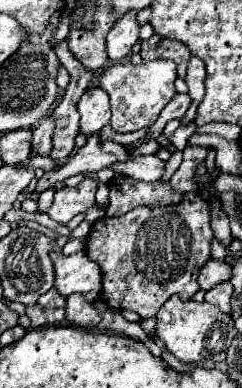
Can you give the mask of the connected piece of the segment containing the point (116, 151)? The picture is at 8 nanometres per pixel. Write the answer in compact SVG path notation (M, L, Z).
M92 134L88 138L88 142L76 150L76 154L72 154L72 158L66 164L58 164L54 170L44 172L44 176L38 180L36 184L36 194L42 194L44 190L52 188L58 182L68 180L70 176L76 174L94 174L102 168L110 168L118 162L126 162L130 158L130 154L126 152L124 146L106 140L102 142L98 134Z

